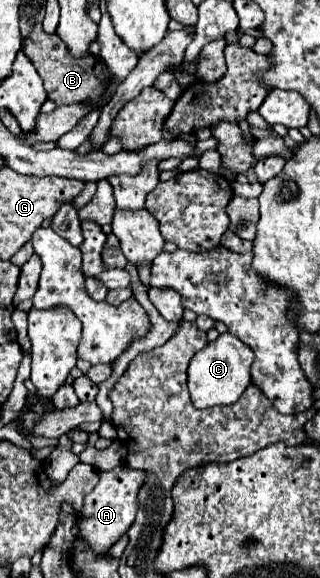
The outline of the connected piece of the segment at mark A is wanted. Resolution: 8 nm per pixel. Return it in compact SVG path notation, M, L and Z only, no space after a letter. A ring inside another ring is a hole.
M121 465L113 471L99 473L97 487L89 495L85 495L81 519L75 523L75 529L77 529L75 537L85 539L85 543L89 543L93 551L97 551L97 555L107 553L119 541L119 537L123 537L133 525L133 519L137 513L137 491L143 479L145 479L143 471L129 469L127 465Z

